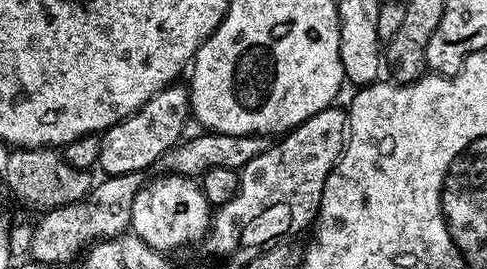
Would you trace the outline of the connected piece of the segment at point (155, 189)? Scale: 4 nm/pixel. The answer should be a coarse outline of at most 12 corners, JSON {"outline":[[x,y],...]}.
{"outline":[[156,175],[134,195],[131,232],[180,251],[213,206],[190,177]]}

